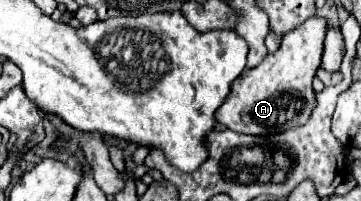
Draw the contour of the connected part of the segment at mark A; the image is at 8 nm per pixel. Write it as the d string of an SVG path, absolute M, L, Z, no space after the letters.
M310 16L302 26L282 38L280 48L268 54L256 68L244 70L232 84L228 98L216 110L216 120L240 134L268 136L304 126L316 108L316 92L312 80L322 62L328 20Z

